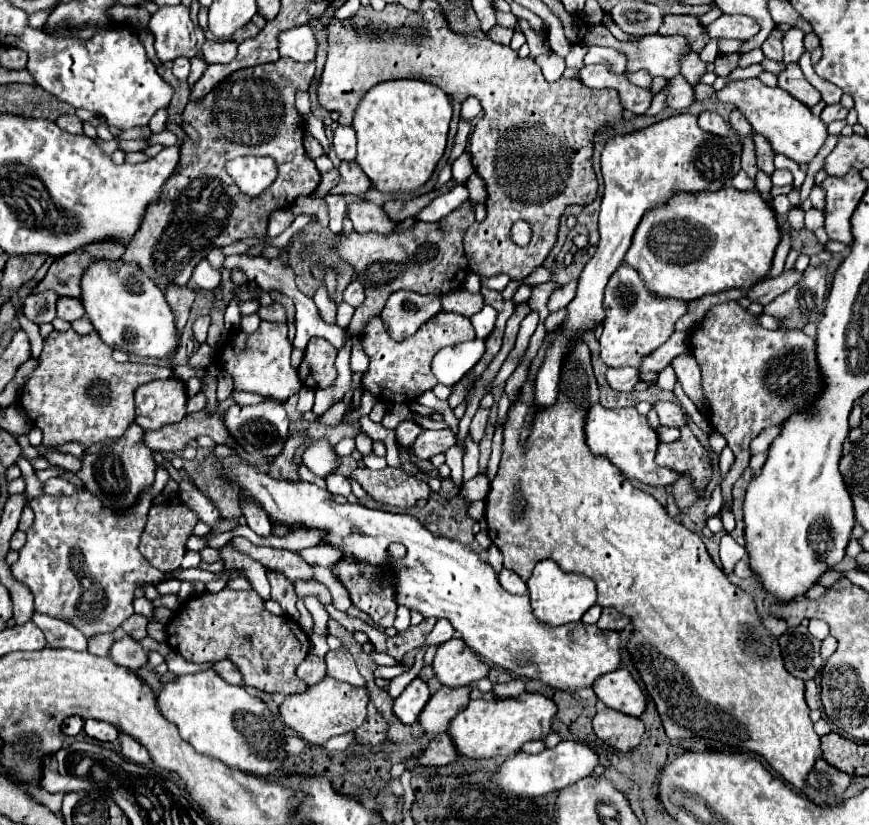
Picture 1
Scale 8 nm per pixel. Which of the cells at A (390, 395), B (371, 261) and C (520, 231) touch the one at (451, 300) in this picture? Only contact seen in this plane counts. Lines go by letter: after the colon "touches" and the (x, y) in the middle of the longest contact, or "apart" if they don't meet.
A: touches (456, 313)
B: touches (451, 290)
C: apart

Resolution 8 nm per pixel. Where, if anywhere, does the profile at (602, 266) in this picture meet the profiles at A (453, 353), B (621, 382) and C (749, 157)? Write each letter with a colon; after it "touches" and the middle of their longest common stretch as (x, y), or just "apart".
A: apart
B: apart
C: touches (740, 154)

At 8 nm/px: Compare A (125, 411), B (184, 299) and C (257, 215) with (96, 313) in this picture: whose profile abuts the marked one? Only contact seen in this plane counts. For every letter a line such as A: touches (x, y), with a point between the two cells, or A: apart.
A: touches (103, 340)
B: touches (171, 311)
C: touches (143, 272)

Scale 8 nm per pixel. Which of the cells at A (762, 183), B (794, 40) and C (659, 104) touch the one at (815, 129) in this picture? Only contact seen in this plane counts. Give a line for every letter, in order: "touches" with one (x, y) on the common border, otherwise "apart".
A: apart
B: apart
C: apart

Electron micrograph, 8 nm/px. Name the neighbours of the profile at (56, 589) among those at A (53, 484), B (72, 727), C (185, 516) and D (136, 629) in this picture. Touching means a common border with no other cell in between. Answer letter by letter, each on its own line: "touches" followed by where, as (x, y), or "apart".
A: touches (62, 494)
B: apart
C: touches (141, 553)
D: touches (125, 619)

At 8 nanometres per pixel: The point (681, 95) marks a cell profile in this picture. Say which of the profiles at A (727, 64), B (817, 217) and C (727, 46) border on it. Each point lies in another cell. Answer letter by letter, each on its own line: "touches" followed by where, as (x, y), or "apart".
A: apart
B: apart
C: apart

